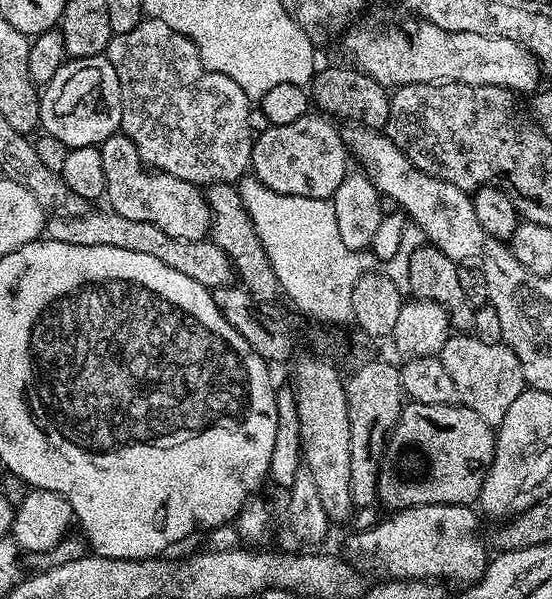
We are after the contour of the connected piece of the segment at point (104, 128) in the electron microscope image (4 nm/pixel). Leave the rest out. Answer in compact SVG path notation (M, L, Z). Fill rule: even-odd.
M108 56L75 57L62 62L55 71L54 78L43 86L41 98L40 128L50 133L55 139L62 141L70 149L100 146L102 141L113 136L121 128L121 92L119 91L119 75L115 75L115 67L111 67Z

